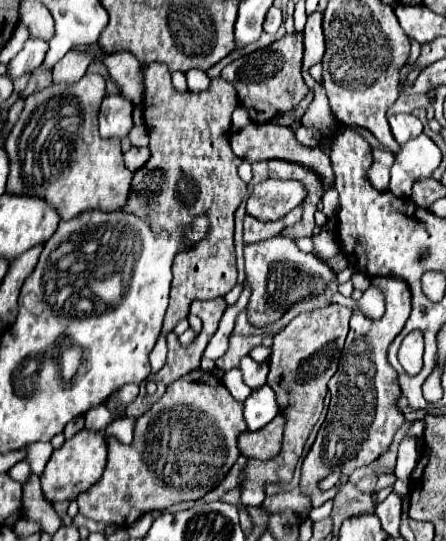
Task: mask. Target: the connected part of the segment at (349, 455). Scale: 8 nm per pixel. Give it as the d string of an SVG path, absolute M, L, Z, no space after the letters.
M373 277L371 285L381 289L385 295L385 315L379 321L373 321L359 311L353 313L339 369L329 381L331 403L327 417L317 433L311 451L303 459L299 489L311 497L313 507L323 505L337 493L337 489L319 489L319 483L327 475L339 471L341 479L337 487L347 483L355 469L369 465L389 449L395 431L405 423L405 415L397 405L397 399L403 393L397 381L397 371L387 361L387 349L399 335L411 313L411 293L407 283L397 277Z

